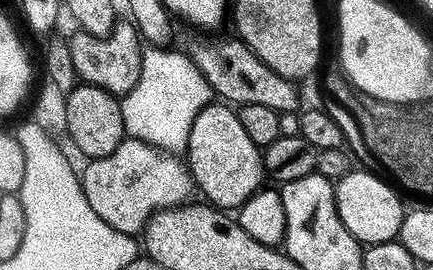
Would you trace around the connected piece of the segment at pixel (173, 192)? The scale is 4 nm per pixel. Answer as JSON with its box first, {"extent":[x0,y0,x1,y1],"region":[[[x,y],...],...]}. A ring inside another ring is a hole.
{"extent":[81,139,193,234],"region":[[[124,139],[116,149],[109,151],[109,155],[90,158],[86,162],[87,166],[81,169],[85,199],[89,199],[89,207],[93,207],[93,211],[97,211],[97,215],[101,215],[101,219],[105,219],[109,227],[122,233],[142,234],[146,230],[147,221],[154,213],[184,204],[190,198],[187,196],[190,195],[191,189],[193,191],[192,176],[188,166],[179,160],[178,156],[164,153],[162,149],[154,149],[143,141]]]}

